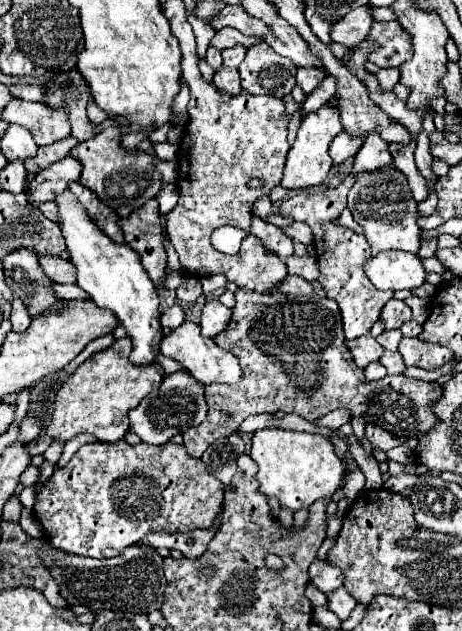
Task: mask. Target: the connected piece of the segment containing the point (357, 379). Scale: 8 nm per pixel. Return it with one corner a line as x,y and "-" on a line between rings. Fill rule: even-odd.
244,288
234,292
236,306
232,310
232,320
226,330
216,338
216,344
228,352
232,352
244,370
244,380
234,388
226,386
210,386
206,390
208,414
206,420
198,426
192,426
184,434
184,446
190,456
200,458
208,444
218,438
230,436
238,430
240,422
256,412
292,412
302,416
308,422
318,420
326,412
344,408
350,412
352,418
364,416
366,424
376,424
386,432
398,438
414,438
418,432
426,432
426,428
434,426
434,414
430,412
428,404
440,396
440,384
436,382
422,382
414,378
398,376
384,376
382,380
368,382
362,370
354,364
352,354
346,346
344,330
342,330
342,316
338,312
338,304
326,296
300,296
290,298
282,296
282,292
274,290
270,294
258,294

